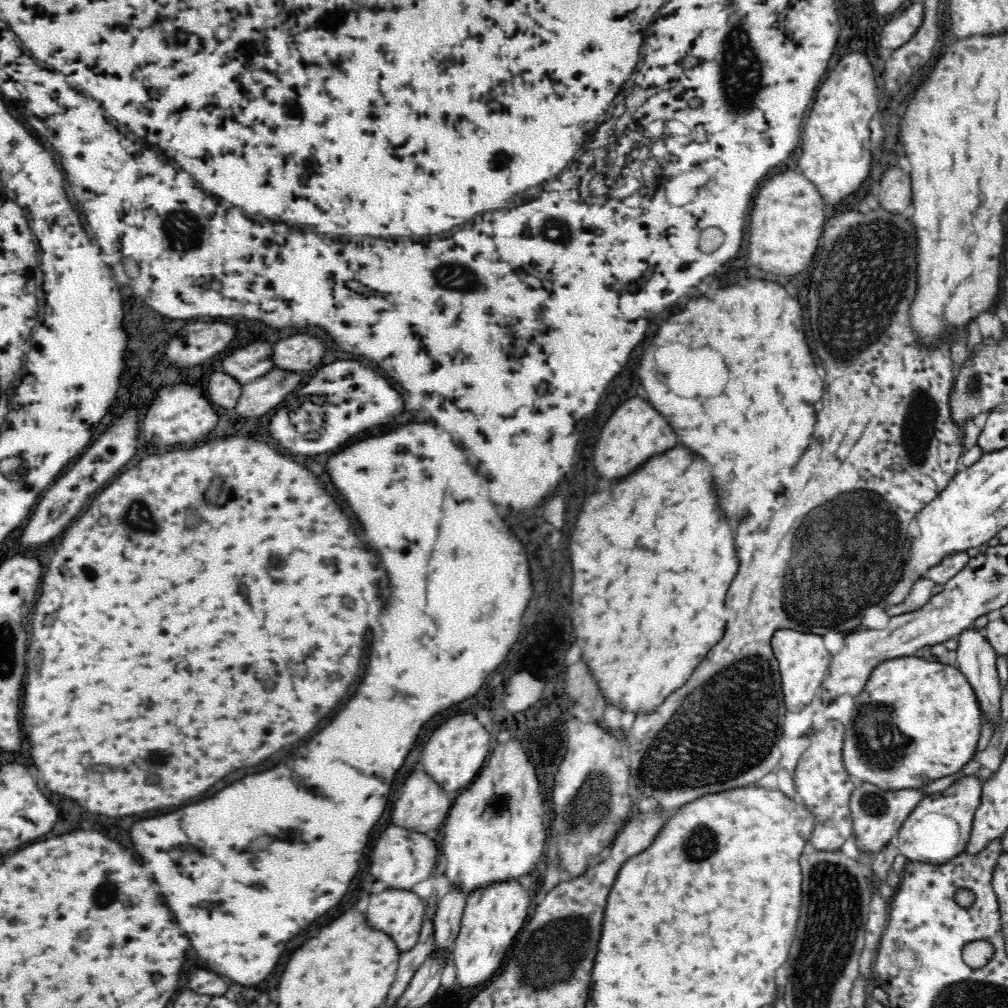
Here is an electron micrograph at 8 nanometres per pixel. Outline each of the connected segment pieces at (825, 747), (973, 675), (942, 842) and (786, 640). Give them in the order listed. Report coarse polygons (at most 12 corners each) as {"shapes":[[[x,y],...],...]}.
{"shapes":[[[844,726],[810,736],[793,783],[816,815],[810,842],[838,850],[853,832],[855,784]],[[984,632],[959,634],[957,668],[993,730],[1004,723],[997,653]],[[962,776],[929,794],[894,837],[910,861],[964,853],[982,783]],[[780,628],[771,638],[785,708],[818,697],[832,655],[820,634]]]}

